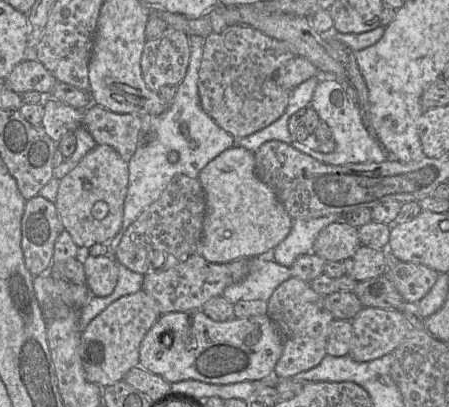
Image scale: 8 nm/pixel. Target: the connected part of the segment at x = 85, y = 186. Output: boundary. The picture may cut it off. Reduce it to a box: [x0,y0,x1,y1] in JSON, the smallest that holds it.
[54,145,129,248]

